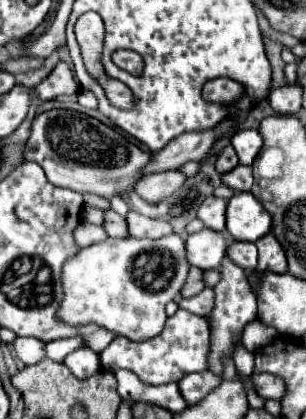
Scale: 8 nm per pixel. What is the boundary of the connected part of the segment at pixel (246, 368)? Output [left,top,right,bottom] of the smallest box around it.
[234,345,254,375]

